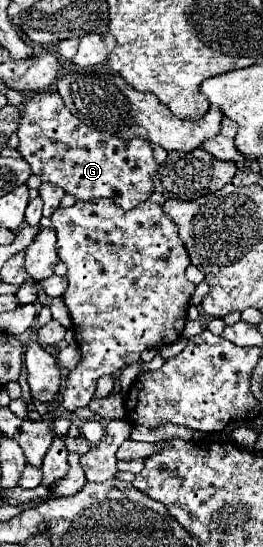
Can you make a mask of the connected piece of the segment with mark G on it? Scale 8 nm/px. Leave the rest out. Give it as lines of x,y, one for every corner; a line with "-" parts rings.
33,94
33,98
21,110
21,124
17,134
19,134
17,150
29,162
33,174
37,174
41,182
51,182
61,186
77,202
93,202
97,198
109,198
127,210
145,202
153,192
153,176
159,164
153,158
151,144
145,142
143,138
133,138
131,142
117,140
111,134
85,126
65,108
59,94

